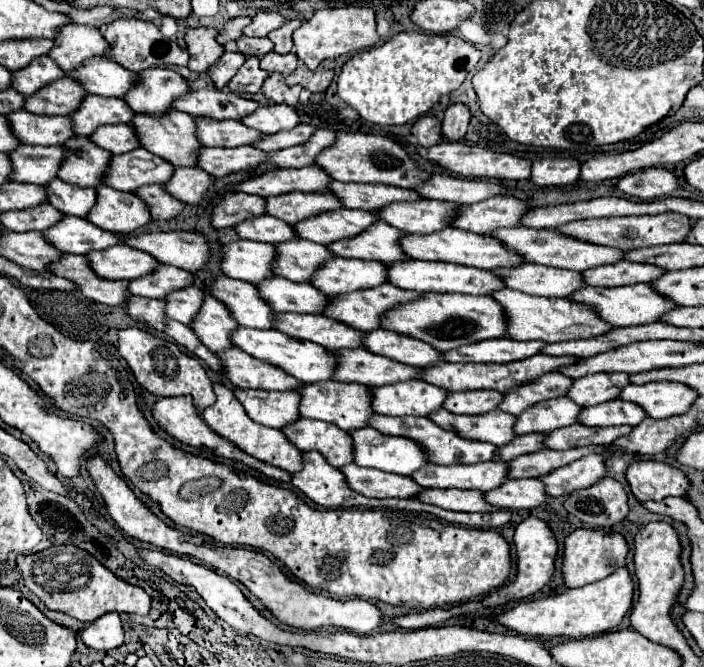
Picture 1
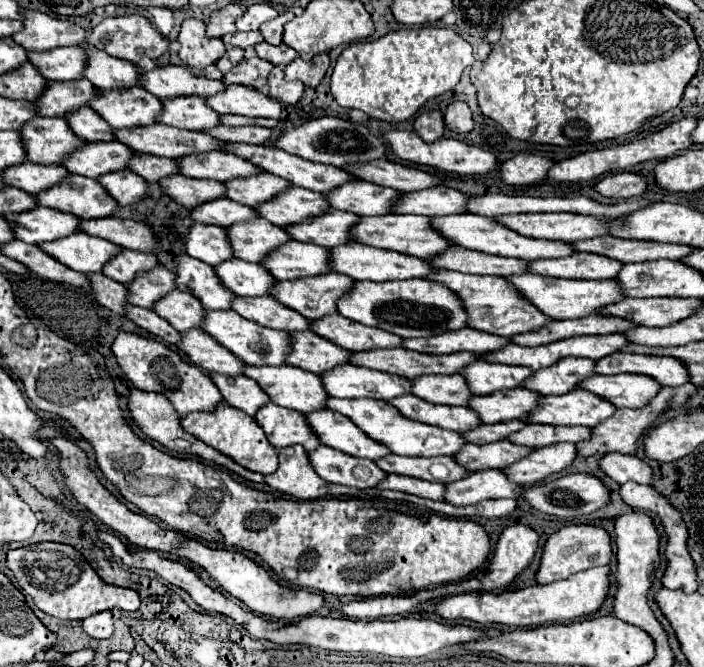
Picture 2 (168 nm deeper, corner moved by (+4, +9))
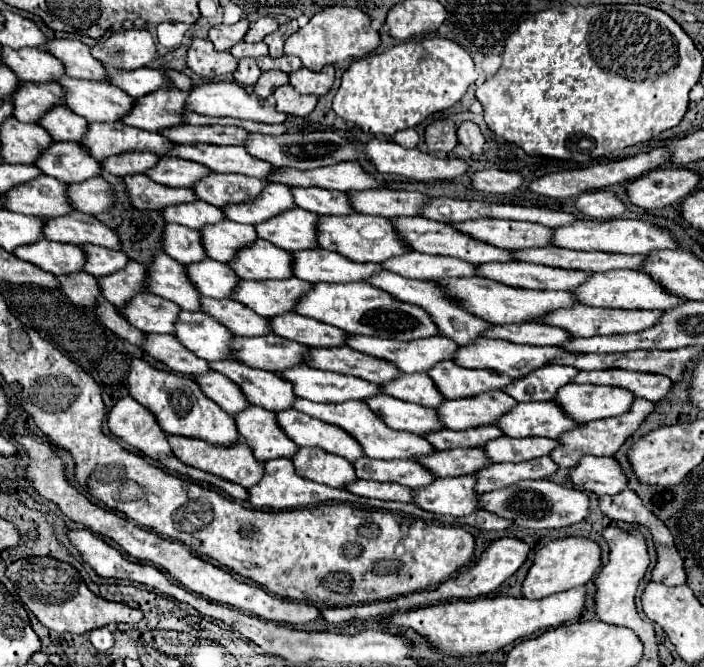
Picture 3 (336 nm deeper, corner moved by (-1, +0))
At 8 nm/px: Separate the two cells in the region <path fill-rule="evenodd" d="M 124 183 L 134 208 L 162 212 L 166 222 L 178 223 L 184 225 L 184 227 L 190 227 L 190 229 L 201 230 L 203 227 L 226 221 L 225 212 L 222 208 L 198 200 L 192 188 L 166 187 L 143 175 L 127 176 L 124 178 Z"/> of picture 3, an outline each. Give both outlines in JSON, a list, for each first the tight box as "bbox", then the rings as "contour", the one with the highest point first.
[{"bbox":[124,175,198,212],"contour":[[[143,175],[124,178],[132,206],[140,210],[163,212],[167,207],[198,201],[192,188],[166,187]]]},{"bbox":[162,200,226,230],"contour":[[[200,200],[167,207],[162,214],[166,222],[178,223],[195,230],[226,221],[222,208],[211,206],[211,203]]]}]

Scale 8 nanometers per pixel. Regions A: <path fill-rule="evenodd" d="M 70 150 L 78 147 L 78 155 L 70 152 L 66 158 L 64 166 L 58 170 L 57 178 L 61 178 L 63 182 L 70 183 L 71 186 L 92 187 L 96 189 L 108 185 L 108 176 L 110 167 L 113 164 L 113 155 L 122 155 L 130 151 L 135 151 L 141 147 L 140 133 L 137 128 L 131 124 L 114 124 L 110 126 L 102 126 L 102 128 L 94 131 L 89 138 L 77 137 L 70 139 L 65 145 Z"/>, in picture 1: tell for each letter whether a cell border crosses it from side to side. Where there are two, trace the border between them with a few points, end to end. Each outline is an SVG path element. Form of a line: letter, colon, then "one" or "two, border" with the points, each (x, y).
A: two, border (89, 137), (93, 142), (113, 154)

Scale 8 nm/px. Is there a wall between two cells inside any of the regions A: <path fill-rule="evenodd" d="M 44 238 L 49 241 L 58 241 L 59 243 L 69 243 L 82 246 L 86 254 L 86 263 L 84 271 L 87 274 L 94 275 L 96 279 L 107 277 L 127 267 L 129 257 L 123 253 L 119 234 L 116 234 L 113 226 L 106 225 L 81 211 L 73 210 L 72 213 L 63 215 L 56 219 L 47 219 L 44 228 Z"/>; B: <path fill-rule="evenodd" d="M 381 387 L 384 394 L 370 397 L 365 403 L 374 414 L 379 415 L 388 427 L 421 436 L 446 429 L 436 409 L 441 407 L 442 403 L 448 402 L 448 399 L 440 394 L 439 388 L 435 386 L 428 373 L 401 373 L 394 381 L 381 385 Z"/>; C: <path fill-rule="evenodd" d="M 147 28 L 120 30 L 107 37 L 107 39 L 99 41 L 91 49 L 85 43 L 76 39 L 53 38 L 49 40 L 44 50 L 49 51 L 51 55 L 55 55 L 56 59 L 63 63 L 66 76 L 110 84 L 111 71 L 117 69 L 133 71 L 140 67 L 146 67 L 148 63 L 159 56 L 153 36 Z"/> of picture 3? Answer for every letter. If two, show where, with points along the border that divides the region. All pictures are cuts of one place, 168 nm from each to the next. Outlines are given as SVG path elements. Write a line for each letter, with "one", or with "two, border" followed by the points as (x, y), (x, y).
A: two, border (81, 245), (88, 243), (97, 244), (121, 251)
B: two, border (384, 394), (410, 402), (435, 409)
C: two, border (90, 49), (90, 54), (110, 71)

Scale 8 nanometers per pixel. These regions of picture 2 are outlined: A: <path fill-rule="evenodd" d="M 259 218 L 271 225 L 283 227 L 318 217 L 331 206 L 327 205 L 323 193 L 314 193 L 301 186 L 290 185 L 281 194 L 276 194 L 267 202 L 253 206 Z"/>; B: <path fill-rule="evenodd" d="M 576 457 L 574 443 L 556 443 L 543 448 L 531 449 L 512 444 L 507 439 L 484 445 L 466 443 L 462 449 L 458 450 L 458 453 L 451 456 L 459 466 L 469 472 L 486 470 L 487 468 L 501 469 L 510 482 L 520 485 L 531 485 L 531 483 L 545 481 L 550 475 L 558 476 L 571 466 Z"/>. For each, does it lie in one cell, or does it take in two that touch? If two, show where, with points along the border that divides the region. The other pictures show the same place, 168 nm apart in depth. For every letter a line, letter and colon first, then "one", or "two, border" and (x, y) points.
A: one
B: two, border (531, 449), (527, 454), (500, 468)

